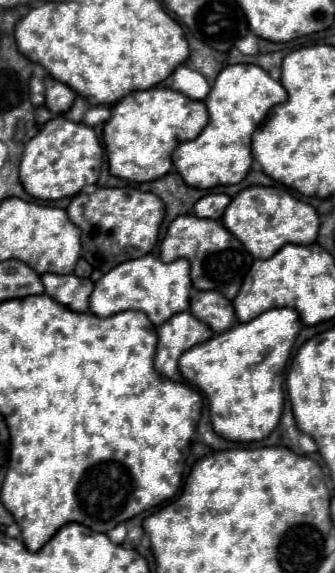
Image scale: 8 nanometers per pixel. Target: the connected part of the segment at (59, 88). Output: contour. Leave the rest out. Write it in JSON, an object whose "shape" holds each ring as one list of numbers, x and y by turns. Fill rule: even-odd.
{"shape":[[45,77,45,107,55,113,55,115,63,115,71,109,73,101,75,101,75,91,71,87,67,87,65,83,57,83,51,77]]}

